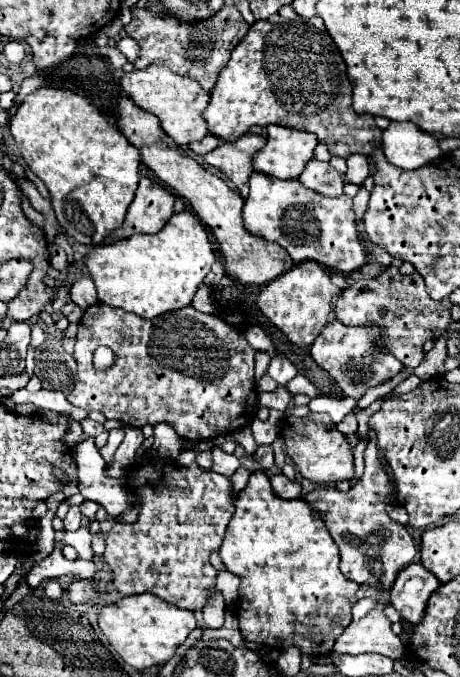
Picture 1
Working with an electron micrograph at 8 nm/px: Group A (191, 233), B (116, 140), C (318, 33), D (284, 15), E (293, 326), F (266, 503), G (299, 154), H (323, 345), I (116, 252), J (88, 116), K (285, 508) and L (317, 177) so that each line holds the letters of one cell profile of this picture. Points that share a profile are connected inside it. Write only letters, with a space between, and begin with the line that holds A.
A I
B J
C D
E
F K
G
H
L

